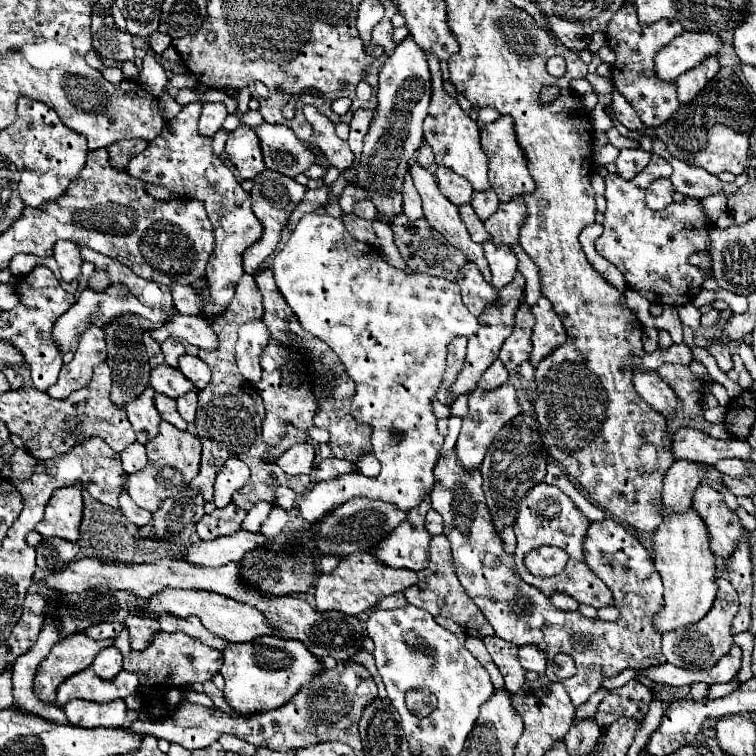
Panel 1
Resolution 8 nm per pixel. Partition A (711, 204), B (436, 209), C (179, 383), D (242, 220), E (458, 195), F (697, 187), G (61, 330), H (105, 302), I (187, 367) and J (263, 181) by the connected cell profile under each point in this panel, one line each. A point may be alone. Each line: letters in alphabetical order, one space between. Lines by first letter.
A
B
C
D
E
F
G H
I
J

